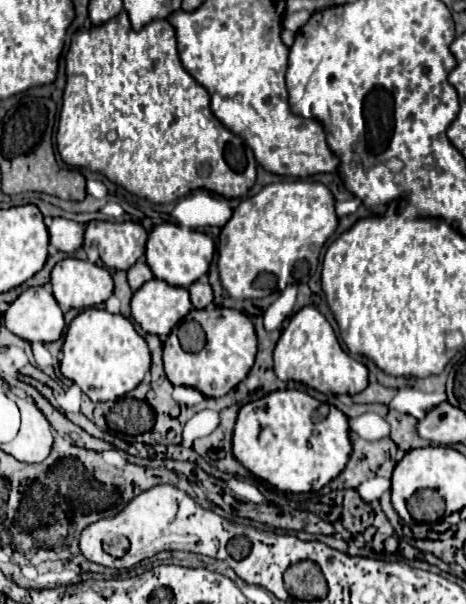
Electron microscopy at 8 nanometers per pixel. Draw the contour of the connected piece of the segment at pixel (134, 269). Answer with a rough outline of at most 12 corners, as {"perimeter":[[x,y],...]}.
{"perimeter":[[137,260],[127,270],[131,290],[139,290],[153,278],[145,260]]}

